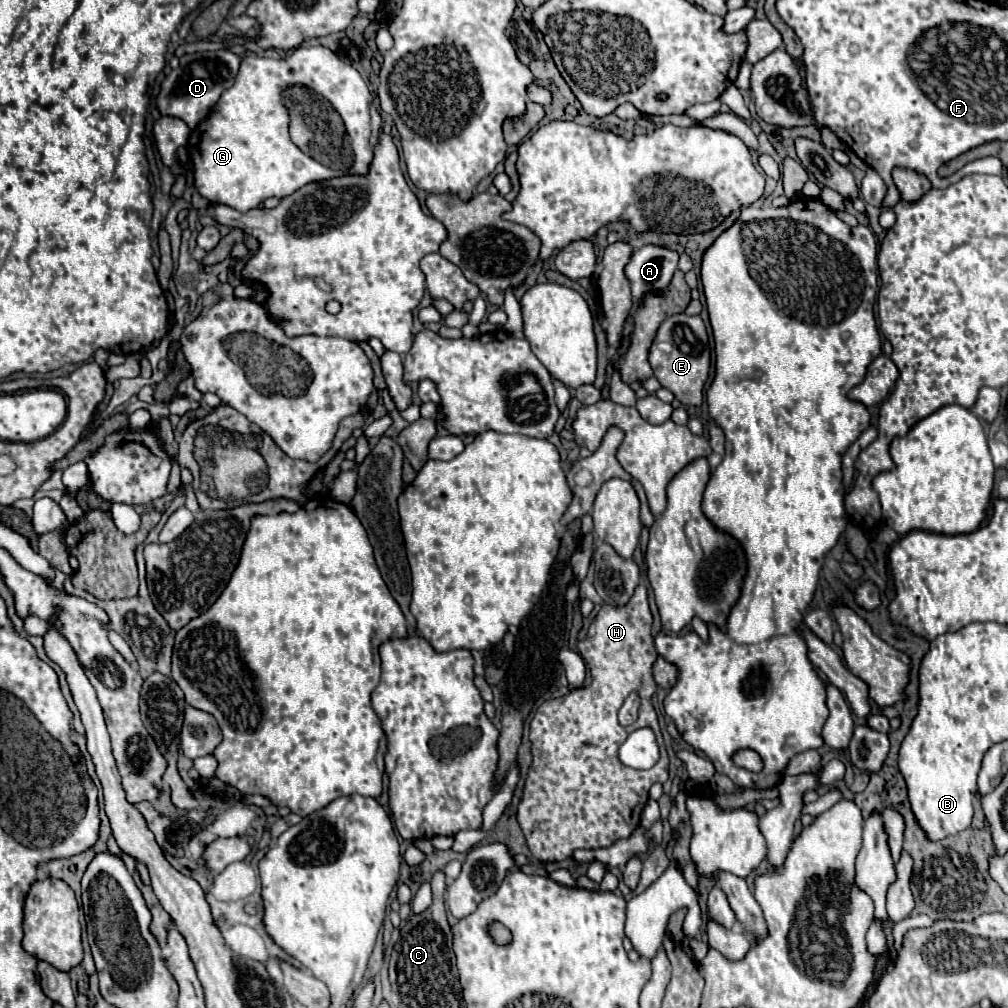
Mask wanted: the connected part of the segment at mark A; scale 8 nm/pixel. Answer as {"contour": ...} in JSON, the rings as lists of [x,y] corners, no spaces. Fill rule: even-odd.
{"contour":[[[645,245],[631,253],[625,267],[627,281],[631,285],[633,305],[639,307],[647,295],[665,295],[667,287],[677,271],[679,255],[671,249]]]}

